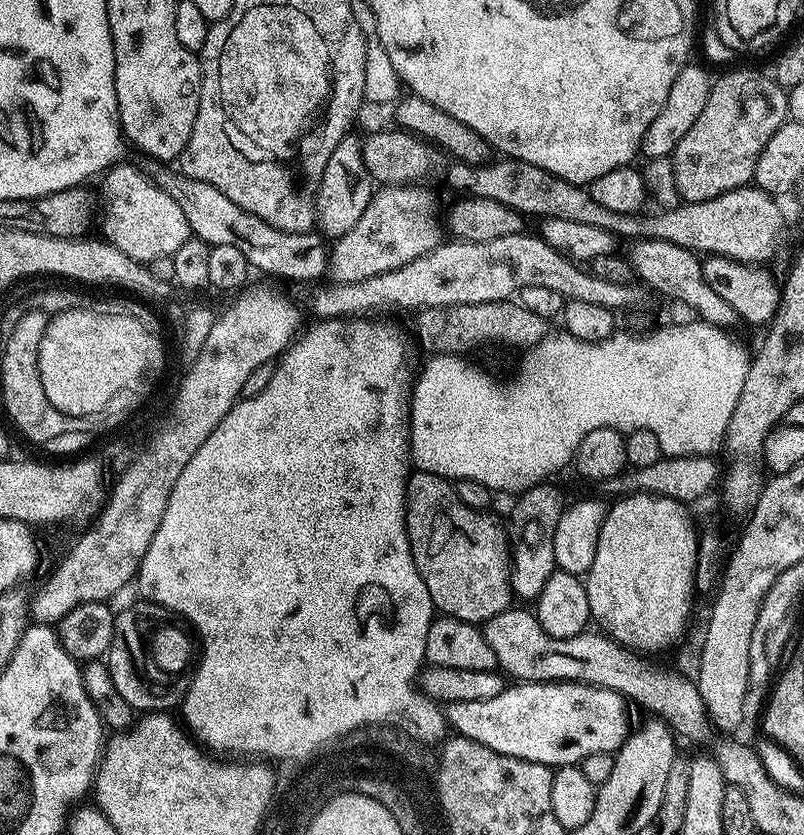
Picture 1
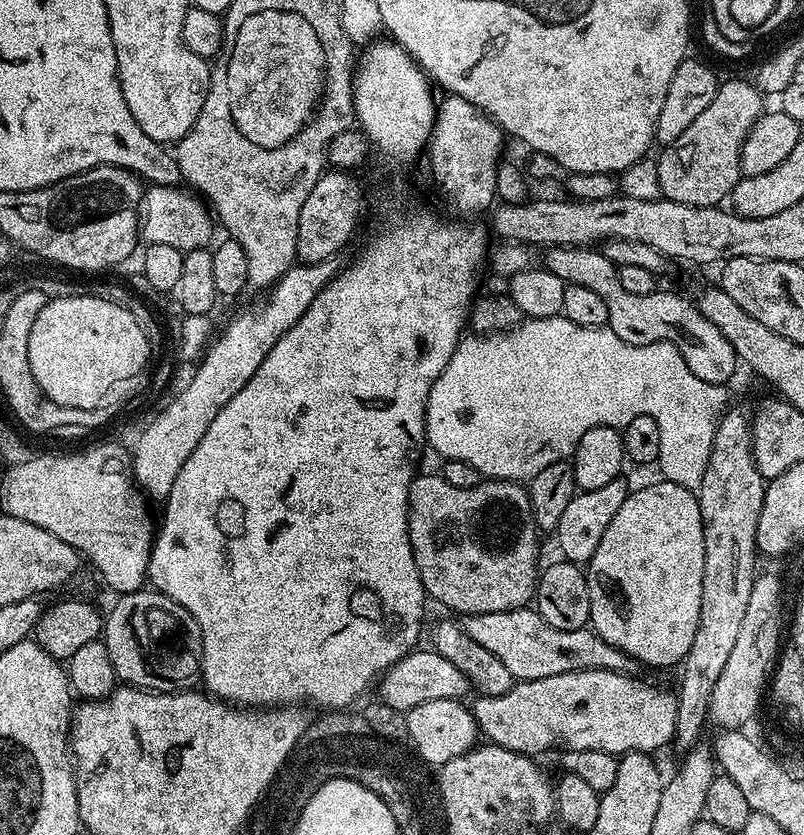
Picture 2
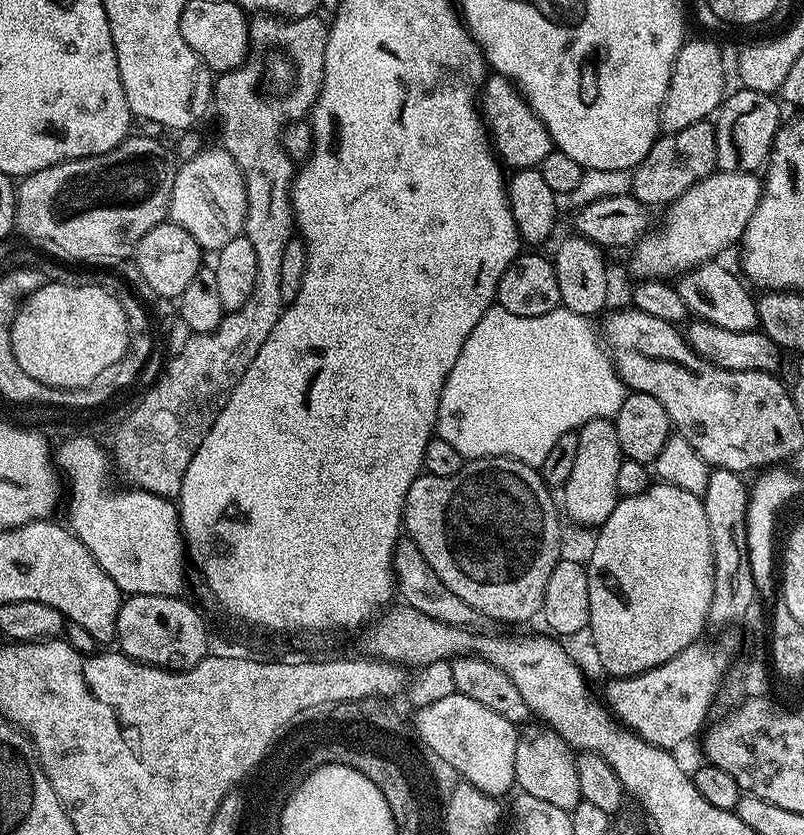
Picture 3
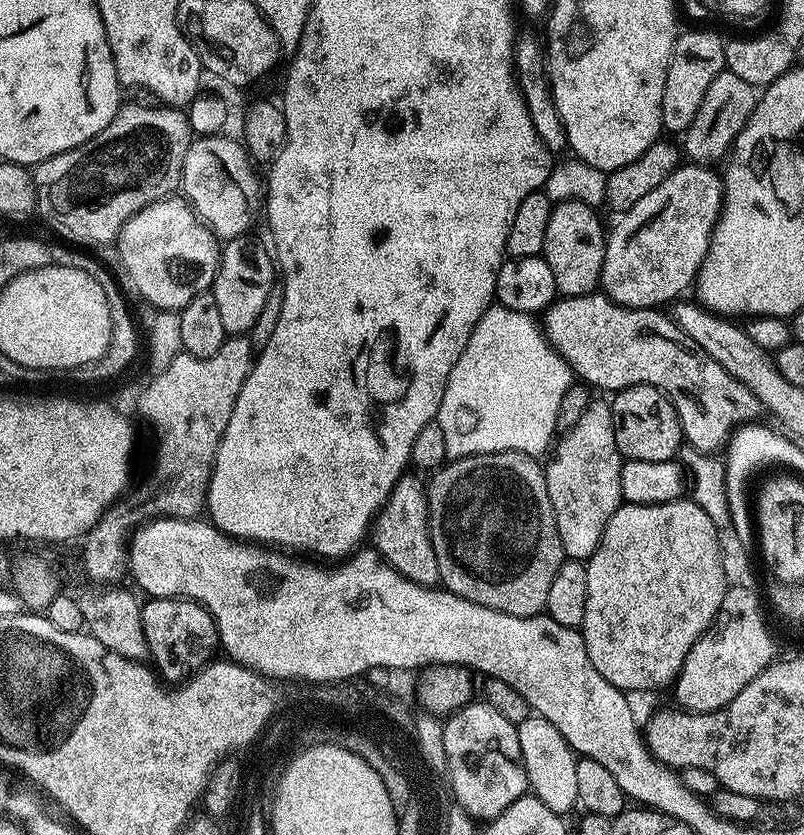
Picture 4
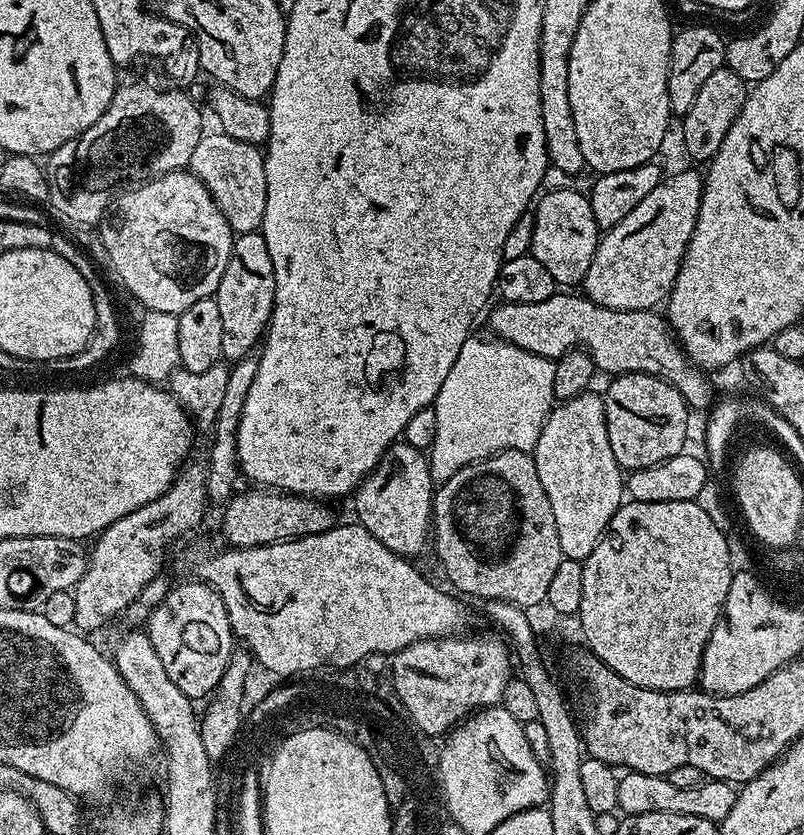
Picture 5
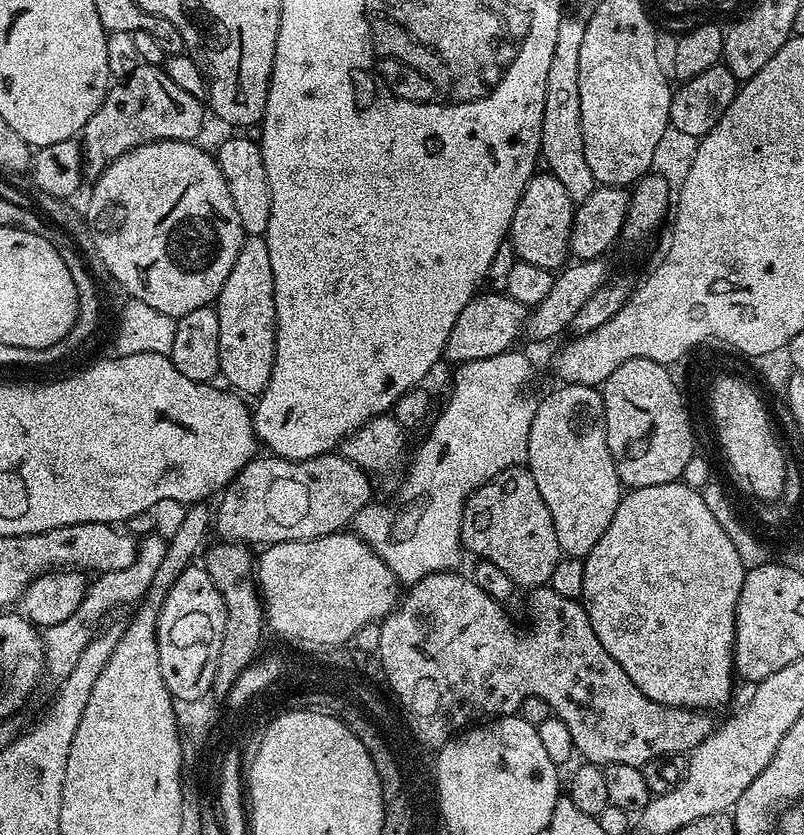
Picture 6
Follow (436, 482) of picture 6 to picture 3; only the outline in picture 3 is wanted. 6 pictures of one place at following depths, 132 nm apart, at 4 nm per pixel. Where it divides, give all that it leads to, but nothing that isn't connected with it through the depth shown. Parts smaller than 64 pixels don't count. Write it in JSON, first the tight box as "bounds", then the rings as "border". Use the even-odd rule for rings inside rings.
{"bounds":[436,306,626,469],"border":[[[493,306],[478,318],[478,326],[470,330],[466,342],[462,346],[462,354],[458,354],[458,362],[454,362],[454,370],[446,378],[446,386],[442,390],[442,398],[438,402],[438,414],[436,415],[436,432],[439,439],[450,442],[458,454],[462,454],[465,461],[486,458],[487,456],[509,456],[518,462],[526,462],[531,468],[539,469],[546,462],[546,454],[554,447],[554,442],[562,438],[562,434],[575,432],[583,428],[586,422],[591,420],[606,420],[615,417],[616,412],[622,406],[626,395],[626,387],[621,382],[616,372],[616,366],[612,362],[611,355],[602,343],[601,333],[591,319],[582,314],[574,314],[574,310],[563,306],[550,310],[550,314],[538,314],[534,318],[526,318],[522,314],[510,314],[510,310],[499,306]]]}

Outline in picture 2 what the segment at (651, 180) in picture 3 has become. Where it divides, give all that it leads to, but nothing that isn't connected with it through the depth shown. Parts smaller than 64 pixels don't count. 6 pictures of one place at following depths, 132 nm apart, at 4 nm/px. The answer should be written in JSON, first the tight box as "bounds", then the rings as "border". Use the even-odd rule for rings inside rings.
{"bounds":[656,80,766,208],"border":[[[728,80],[719,85],[714,102],[686,126],[682,138],[667,145],[656,160],[658,186],[663,199],[689,204],[695,208],[714,208],[729,199],[736,183],[742,179],[740,159],[742,146],[766,105],[755,83]]]}

